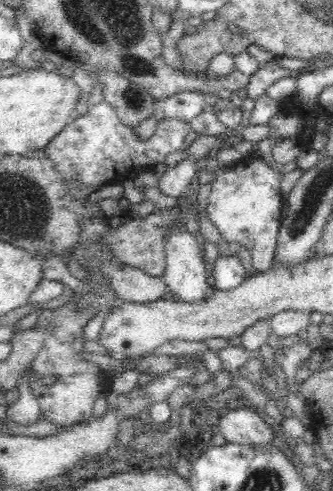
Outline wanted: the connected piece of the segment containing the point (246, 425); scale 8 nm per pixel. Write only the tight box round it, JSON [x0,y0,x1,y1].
[218,404,273,448]

